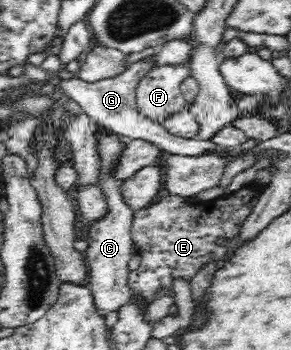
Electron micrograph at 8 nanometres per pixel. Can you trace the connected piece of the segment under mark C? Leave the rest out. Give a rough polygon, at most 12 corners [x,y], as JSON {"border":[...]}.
{"border":[[102,130],[109,212],[84,251],[94,306],[106,318],[132,297],[134,211],[112,179],[126,141]]}

